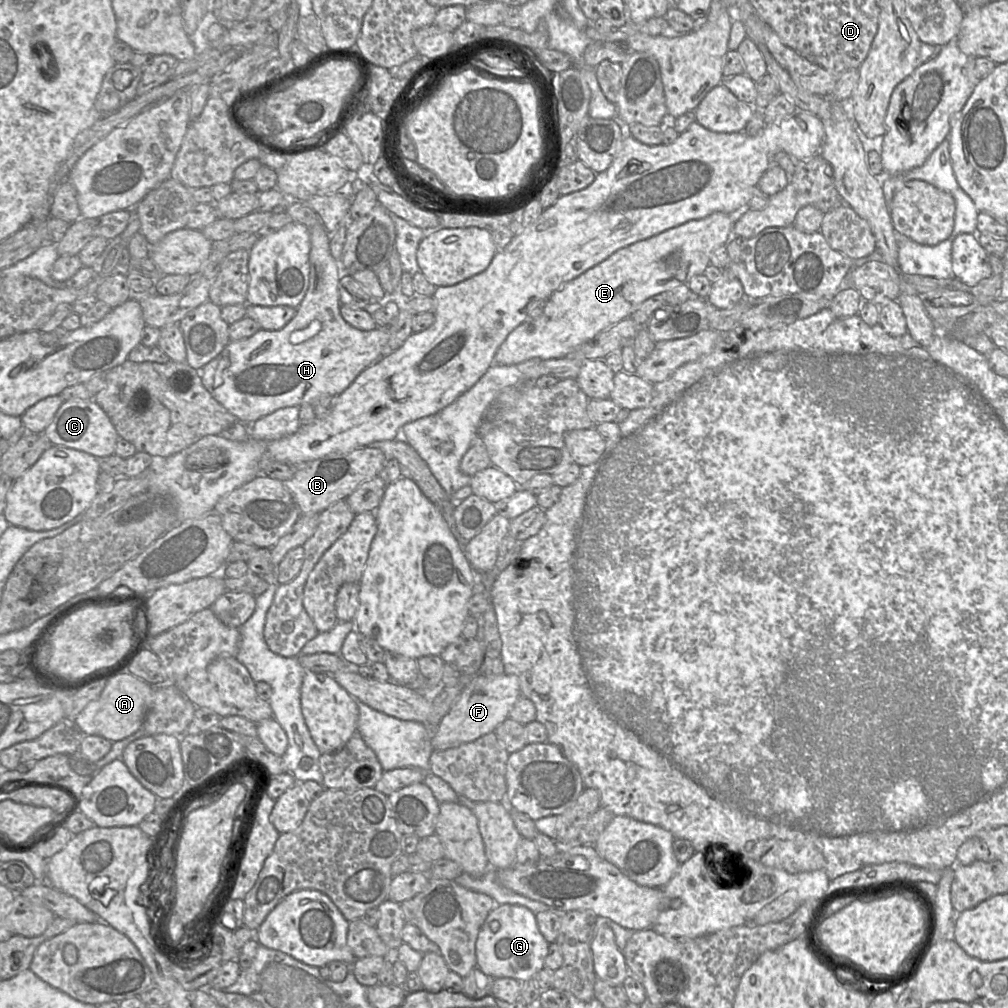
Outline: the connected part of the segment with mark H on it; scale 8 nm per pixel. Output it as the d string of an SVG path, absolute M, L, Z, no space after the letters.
M315 225L309 230L309 286L295 316L280 330L260 329L248 338L230 341L216 358L200 370L203 386L237 418L238 422L246 425L280 408L299 407L304 403L313 406L313 402L323 395L337 396L347 389L363 370L389 355L386 354L386 345L390 336L390 326L396 321L404 299L386 298L383 308L387 315L387 323L383 326L362 331L348 324L340 313L338 284L342 269L330 253L329 233L323 225Z

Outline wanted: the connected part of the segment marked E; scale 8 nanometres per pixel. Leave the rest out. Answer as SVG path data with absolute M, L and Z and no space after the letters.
M714 212L618 249L554 291L539 317L527 319L509 333L498 348L493 364L509 366L533 358L571 356L583 343L631 317L648 298L688 284L692 277L702 275L710 265L712 252L726 246L735 236L733 224L729 214Z

